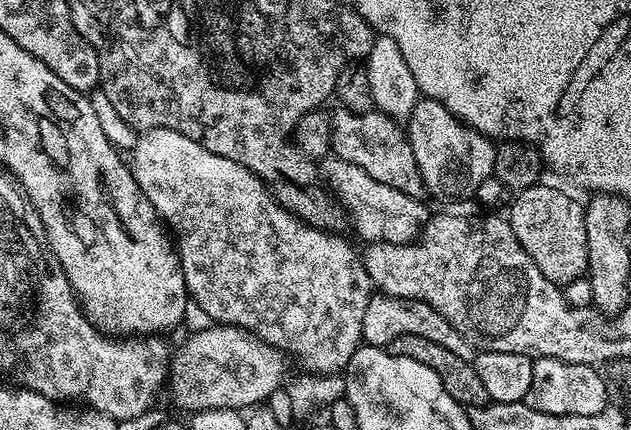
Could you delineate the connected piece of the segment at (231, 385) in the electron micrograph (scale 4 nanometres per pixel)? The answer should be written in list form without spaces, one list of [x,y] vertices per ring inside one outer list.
[[[213,325],[210,329],[197,331],[187,337],[189,339],[177,351],[175,348],[171,356],[166,384],[166,395],[172,398],[173,405],[181,407],[182,410],[188,411],[187,413],[223,407],[247,409],[256,404],[263,404],[275,390],[282,387],[285,356],[275,347],[262,342],[261,339],[257,339],[255,335],[244,331],[241,327]]]

